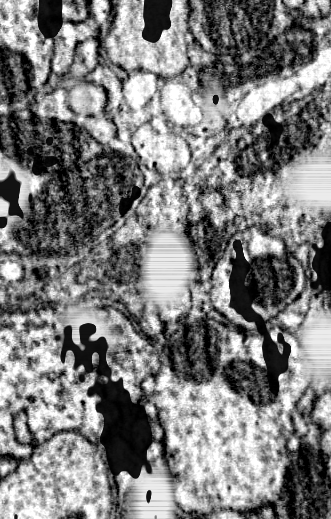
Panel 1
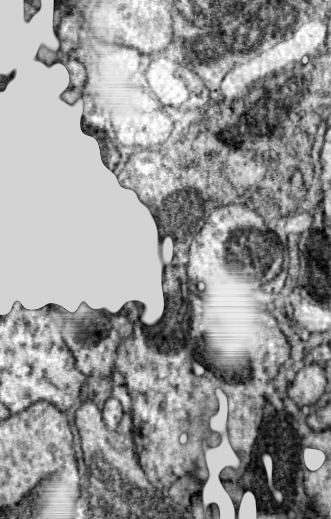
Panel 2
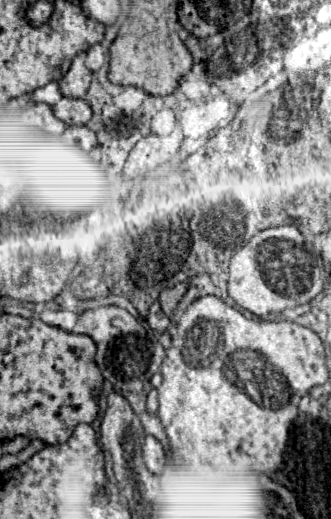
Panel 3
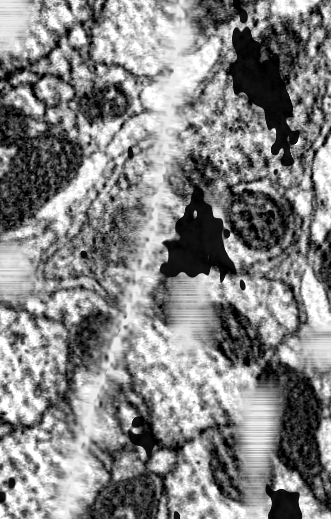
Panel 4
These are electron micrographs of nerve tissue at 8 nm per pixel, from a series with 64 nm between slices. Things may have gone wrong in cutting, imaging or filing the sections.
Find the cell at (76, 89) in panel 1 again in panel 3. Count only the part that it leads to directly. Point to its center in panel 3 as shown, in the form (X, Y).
(75, 113)

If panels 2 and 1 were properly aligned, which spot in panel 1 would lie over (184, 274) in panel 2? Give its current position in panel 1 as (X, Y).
(209, 299)

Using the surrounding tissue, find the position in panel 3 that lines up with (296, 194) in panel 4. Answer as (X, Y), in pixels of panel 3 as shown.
(326, 240)

